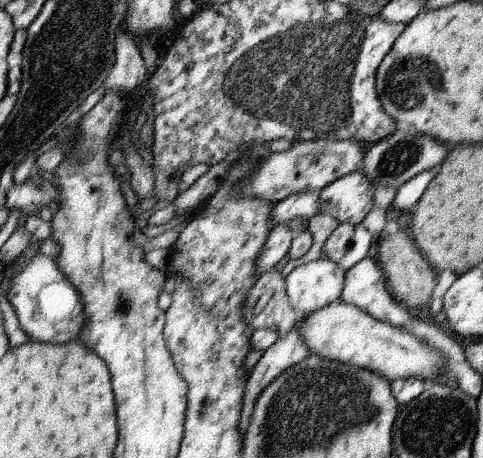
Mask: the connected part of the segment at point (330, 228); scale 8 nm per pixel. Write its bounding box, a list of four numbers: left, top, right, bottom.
[281,212,339,279]

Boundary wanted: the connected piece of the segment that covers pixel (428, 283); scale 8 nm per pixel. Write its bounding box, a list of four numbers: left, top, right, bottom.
[378,229,437,310]

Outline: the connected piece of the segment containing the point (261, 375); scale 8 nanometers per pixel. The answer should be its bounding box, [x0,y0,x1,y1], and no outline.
[238,325,309,438]

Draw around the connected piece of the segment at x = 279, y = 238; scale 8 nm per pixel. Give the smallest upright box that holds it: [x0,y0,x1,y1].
[256,223,292,274]

